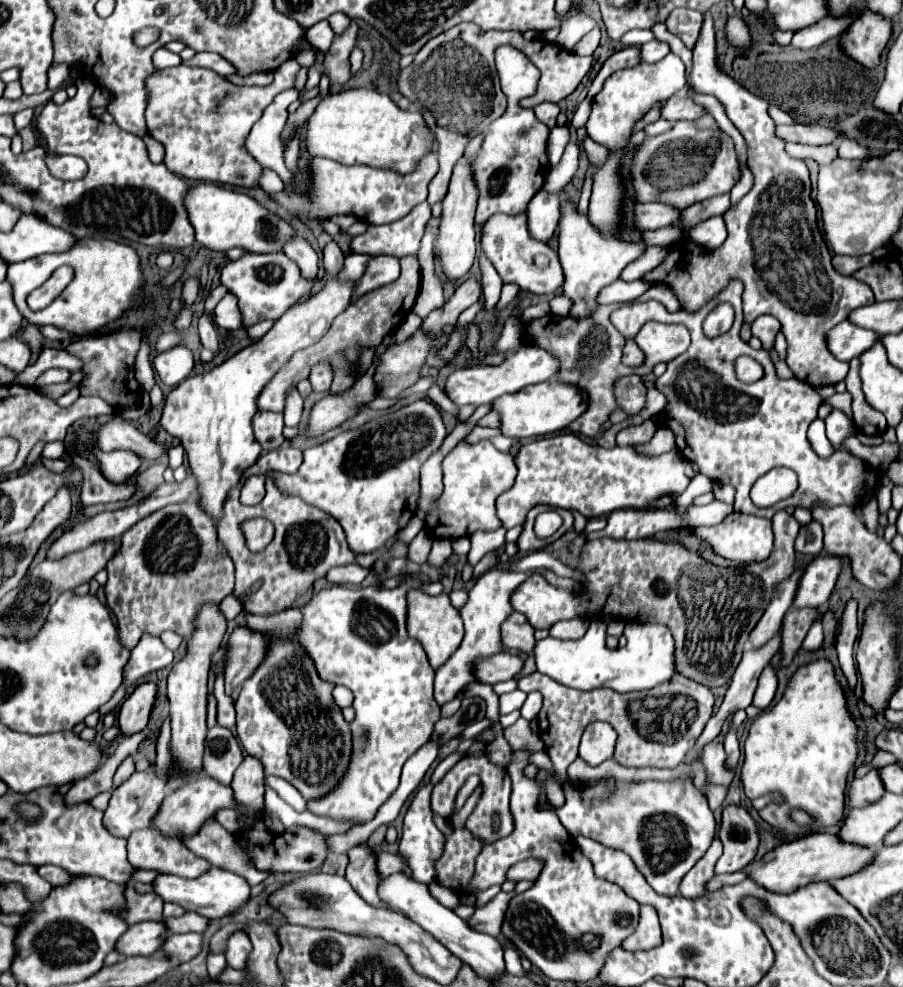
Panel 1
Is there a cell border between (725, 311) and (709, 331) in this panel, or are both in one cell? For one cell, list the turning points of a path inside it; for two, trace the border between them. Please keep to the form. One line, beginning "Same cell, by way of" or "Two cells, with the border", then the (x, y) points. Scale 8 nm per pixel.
Same cell, by way of (714, 321)

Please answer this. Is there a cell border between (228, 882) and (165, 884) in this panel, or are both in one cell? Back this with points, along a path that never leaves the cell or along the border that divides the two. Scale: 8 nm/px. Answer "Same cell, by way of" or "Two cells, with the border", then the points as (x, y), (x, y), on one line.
Same cell, by way of (187, 895)

